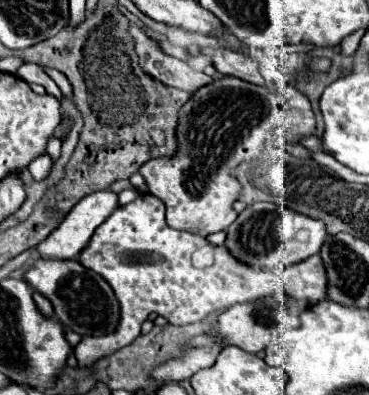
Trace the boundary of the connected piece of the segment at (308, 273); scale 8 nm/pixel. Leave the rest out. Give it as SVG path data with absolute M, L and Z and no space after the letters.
M139 194L133 202L115 208L115 212L101 226L97 226L89 244L81 250L79 262L85 264L85 268L101 274L111 284L119 302L117 328L105 336L83 336L81 342L75 346L75 356L81 366L91 366L97 358L111 354L121 346L131 344L141 332L143 320L147 320L151 314L159 314L167 318L171 324L189 324L189 322L199 322L213 312L227 310L233 304L245 304L249 300L259 300L277 294L293 296L293 300L297 300L303 306L315 306L327 298L327 286L329 286L325 276L325 266L319 254L311 256L309 260L291 264L283 270L241 264L229 252L229 248L215 246L205 236L185 230L171 230L165 224L165 204L153 194Z

